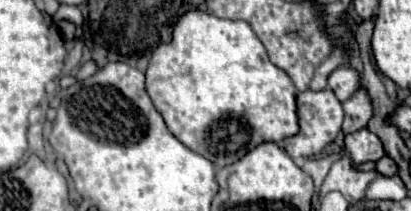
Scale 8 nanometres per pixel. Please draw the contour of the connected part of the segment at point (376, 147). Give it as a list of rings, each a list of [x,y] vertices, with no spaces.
[[[361,128],[345,136],[345,150],[353,162],[369,162],[369,160],[375,162],[385,156],[381,140],[367,128]]]

